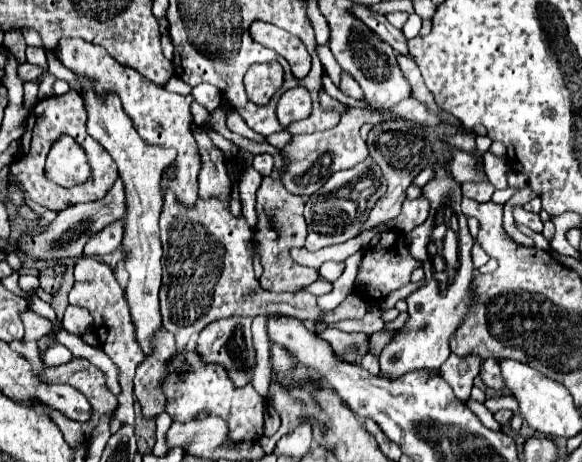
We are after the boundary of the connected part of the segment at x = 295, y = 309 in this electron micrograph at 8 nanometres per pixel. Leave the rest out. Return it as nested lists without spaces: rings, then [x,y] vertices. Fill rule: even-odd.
[[[166,193],[164,195],[164,209],[159,218],[160,237],[162,237],[162,287],[160,287],[160,311],[162,311],[162,325],[176,337],[176,345],[178,349],[186,347],[186,343],[190,341],[190,337],[194,333],[200,333],[208,323],[220,319],[220,317],[232,317],[232,315],[248,315],[248,317],[256,317],[256,315],[264,315],[264,313],[272,313],[272,315],[290,315],[296,317],[300,321],[304,319],[312,319],[312,321],[323,320],[332,325],[336,321],[342,320],[359,320],[366,315],[366,303],[362,305],[360,299],[356,299],[354,295],[348,295],[336,309],[332,311],[320,312],[316,307],[316,297],[312,293],[300,291],[296,295],[292,293],[268,293],[264,289],[260,289],[258,279],[254,277],[254,269],[252,269],[252,245],[250,245],[250,237],[252,237],[252,229],[246,225],[246,221],[240,217],[232,217],[228,203],[222,203],[218,199],[210,199],[210,201],[198,201],[198,205],[194,209],[184,209],[178,207],[178,203],[174,203],[174,195]],[[256,291],[254,297],[246,297],[246,293]]]

